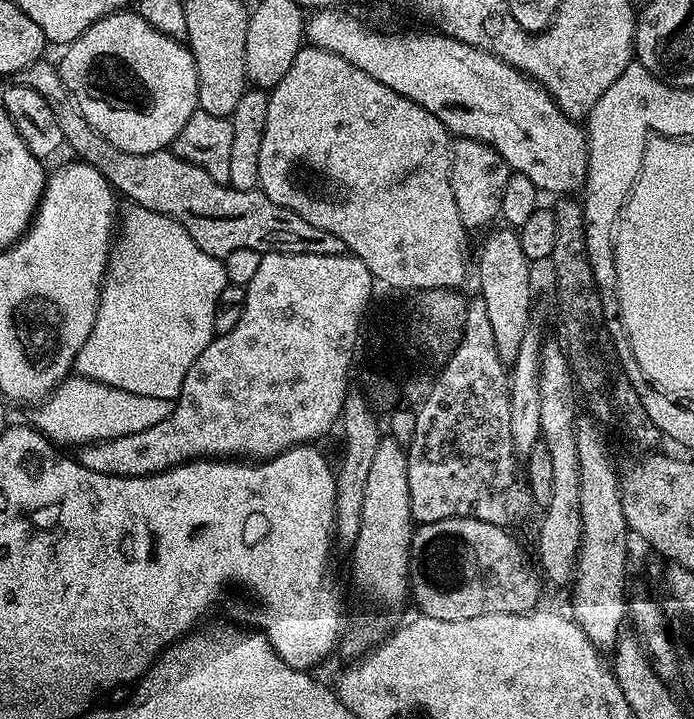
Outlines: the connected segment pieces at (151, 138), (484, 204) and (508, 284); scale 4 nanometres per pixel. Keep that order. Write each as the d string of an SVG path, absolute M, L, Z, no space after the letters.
M121 10L112 12L109 16L104 16L98 22L90 25L78 39L73 40L71 44L67 45L63 49L64 57L58 60L60 77L62 78L62 82L66 82L70 94L74 94L74 98L86 118L86 122L90 122L90 126L94 126L94 130L102 138L106 138L111 144L118 146L118 150L126 150L130 154L162 152L176 139L178 130L182 130L182 126L186 126L186 122L190 122L190 114L198 111L200 103L200 99L198 98L198 70L192 57L192 49L188 47L187 43L175 40L174 38L166 38L166 34L158 34L158 30L154 30L154 26L150 26L150 22L146 22L135 11L128 11Z
M453 139L452 189L454 202L458 202L458 218L462 218L465 229L487 229L487 224L499 217L502 190L506 187L509 171L508 163L489 144L483 144L481 140Z
M500 226L497 232L489 231L484 245L480 248L480 261L476 268L480 271L480 288L478 295L486 302L486 311L490 318L490 326L494 329L494 346L498 346L498 358L505 366L511 366L518 358L518 350L522 350L522 342L529 335L528 319L532 316L532 272L526 254L522 254L522 242L519 235L507 226Z

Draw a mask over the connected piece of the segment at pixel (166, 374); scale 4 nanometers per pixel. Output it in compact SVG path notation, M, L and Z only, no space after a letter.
M128 206L124 217L118 220L118 235L108 254L108 267L104 269L94 326L90 338L86 338L82 350L78 350L75 371L132 394L175 401L182 390L186 370L194 366L194 358L214 339L216 308L227 285L223 263L206 254L178 221L154 210Z

